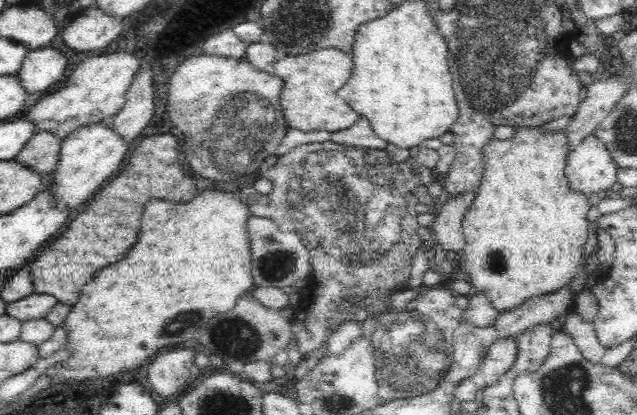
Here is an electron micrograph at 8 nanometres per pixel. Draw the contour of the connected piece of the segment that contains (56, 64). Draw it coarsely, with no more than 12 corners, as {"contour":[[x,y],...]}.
{"contour":[[47,46],[29,50],[17,76],[28,94],[64,78],[69,61]]}

